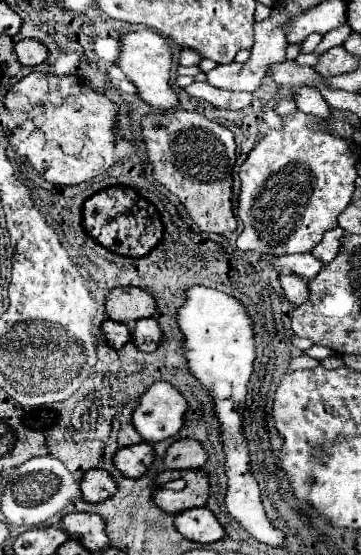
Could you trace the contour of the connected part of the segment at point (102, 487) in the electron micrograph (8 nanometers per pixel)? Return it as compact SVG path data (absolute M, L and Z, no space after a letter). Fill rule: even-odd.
M88 470L80 480L84 502L102 502L116 492L116 482L104 470Z

